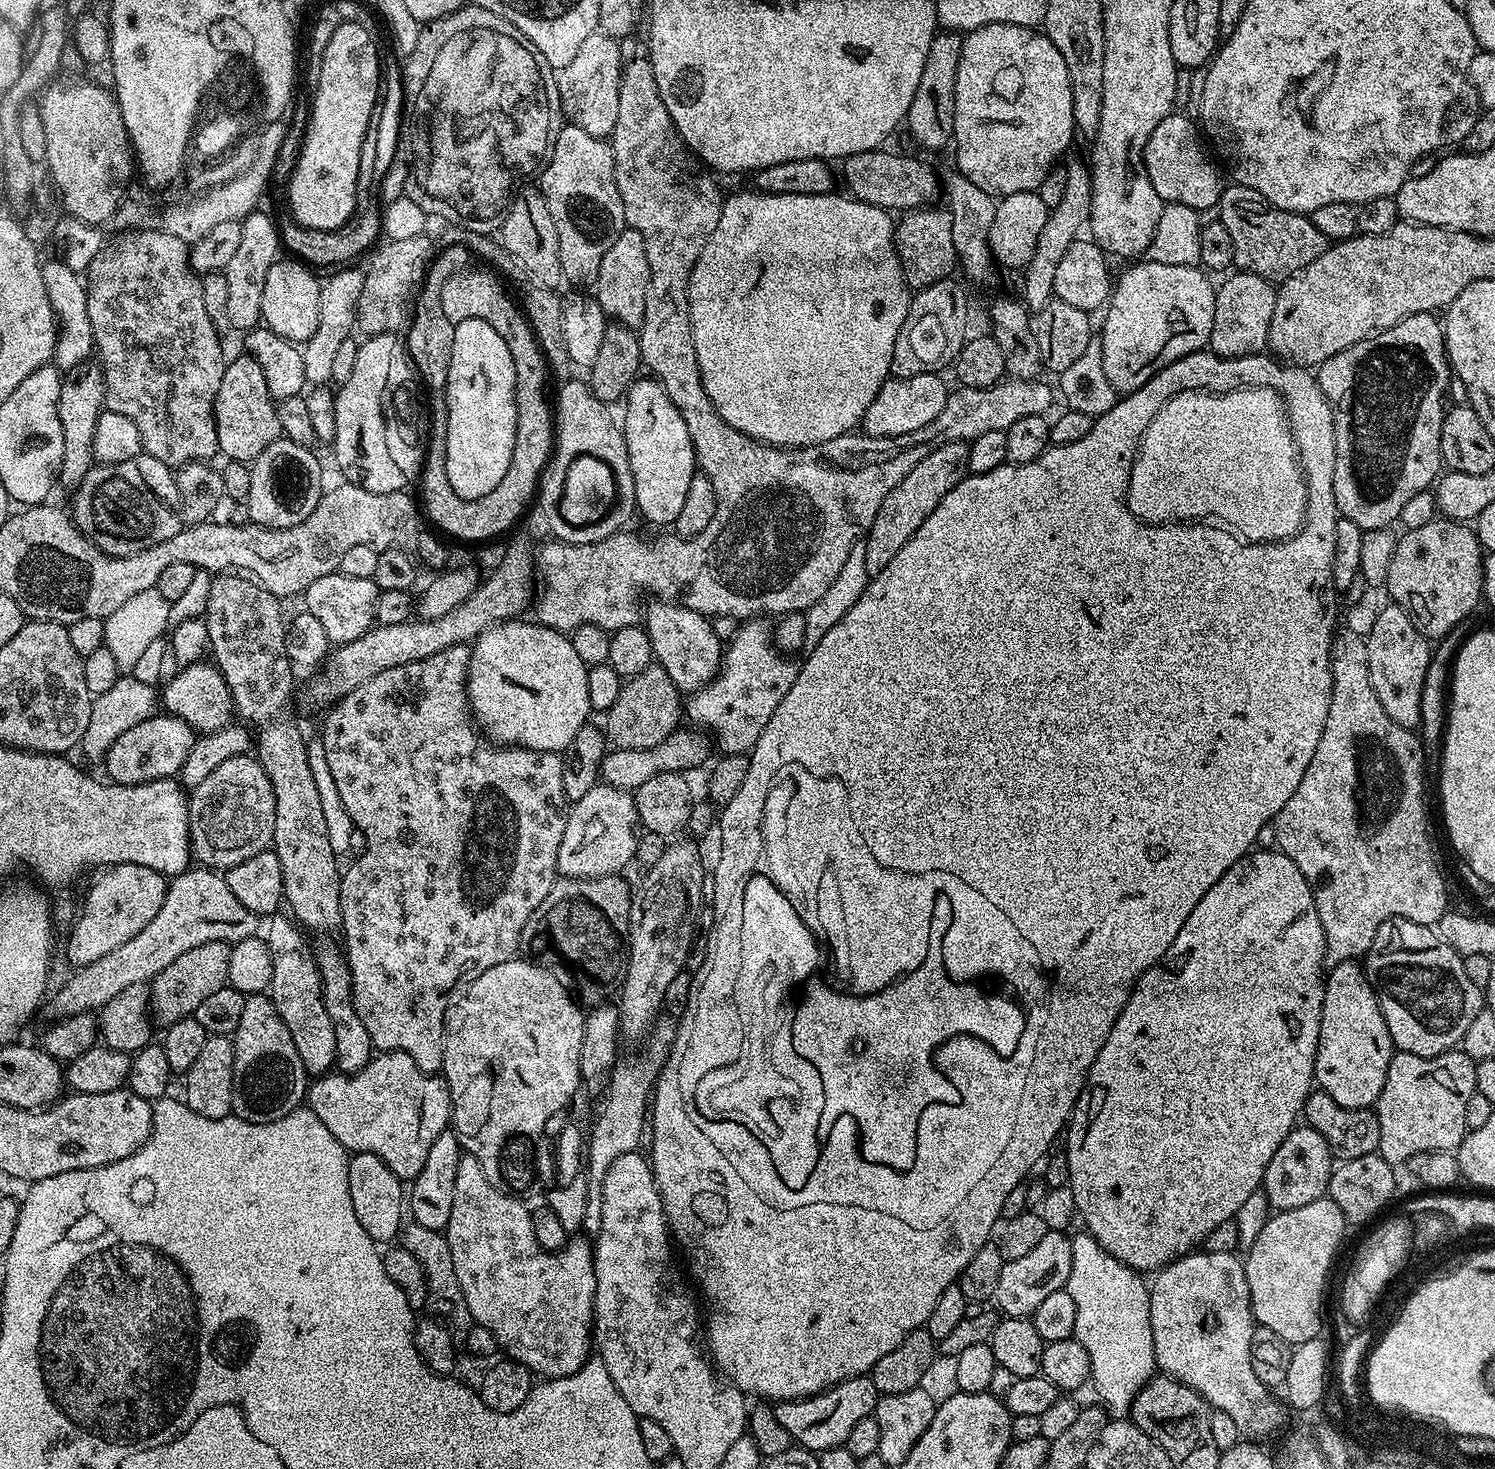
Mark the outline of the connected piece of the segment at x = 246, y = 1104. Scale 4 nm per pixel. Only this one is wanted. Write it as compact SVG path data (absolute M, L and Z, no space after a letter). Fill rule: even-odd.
M252 994L245 999L242 1006L242 1022L238 1022L230 1039L234 1046L233 1116L251 1124L265 1124L274 1122L278 1118L286 1118L286 1114L295 1112L305 1103L310 1077L304 1071L302 1058L298 1058L298 1050L294 1050L294 1038L290 1038L290 1030L286 1030L286 1022L282 1022L278 1010L267 995Z

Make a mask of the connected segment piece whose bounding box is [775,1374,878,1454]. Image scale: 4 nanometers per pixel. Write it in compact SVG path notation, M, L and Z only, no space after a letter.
M871 1375L855 1376L843 1380L825 1392L808 1396L805 1400L786 1400L775 1405L778 1422L786 1429L786 1434L799 1447L810 1452L822 1453L831 1448L843 1448L847 1445L854 1425L862 1418L873 1415L876 1410L878 1393Z

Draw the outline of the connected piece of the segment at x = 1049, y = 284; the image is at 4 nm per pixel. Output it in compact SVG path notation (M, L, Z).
M1068 154L1063 157L1062 167L1066 174L1066 190L1062 190L1062 198L1058 198L1058 206L1054 206L1046 218L1046 226L1042 226L1042 234L1038 234L1038 246L1034 246L1034 258L1030 258L1028 265L1022 269L1024 276L1024 296L1022 300L1029 309L1035 310L1046 306L1046 302L1053 299L1052 291L1054 290L1054 273L1058 271L1058 262L1066 255L1066 250L1081 235L1080 227L1083 229L1088 223L1090 216L1090 206L1092 205L1092 174L1090 164L1087 159L1080 156Z

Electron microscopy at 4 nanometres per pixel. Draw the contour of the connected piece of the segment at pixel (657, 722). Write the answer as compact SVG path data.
M654 662L642 674L623 681L617 701L603 717L602 728L613 749L650 750L681 727L680 716L682 720L682 694L670 682L670 674Z

